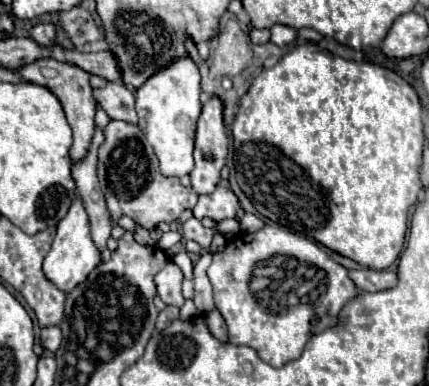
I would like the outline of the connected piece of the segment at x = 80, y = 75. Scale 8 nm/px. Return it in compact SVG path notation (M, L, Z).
M42 57L42 59L36 59L32 65L24 65L20 71L18 71L26 81L32 81L32 83L38 83L38 85L46 85L62 103L64 107L64 113L66 113L66 119L68 119L68 125L72 127L72 135L74 135L74 143L72 143L72 149L70 149L70 157L72 161L80 161L84 155L86 155L86 147L88 147L88 139L92 137L92 131L94 131L94 113L96 113L96 101L94 101L94 95L92 95L92 87L88 83L88 73L68 61L56 61L52 57Z

